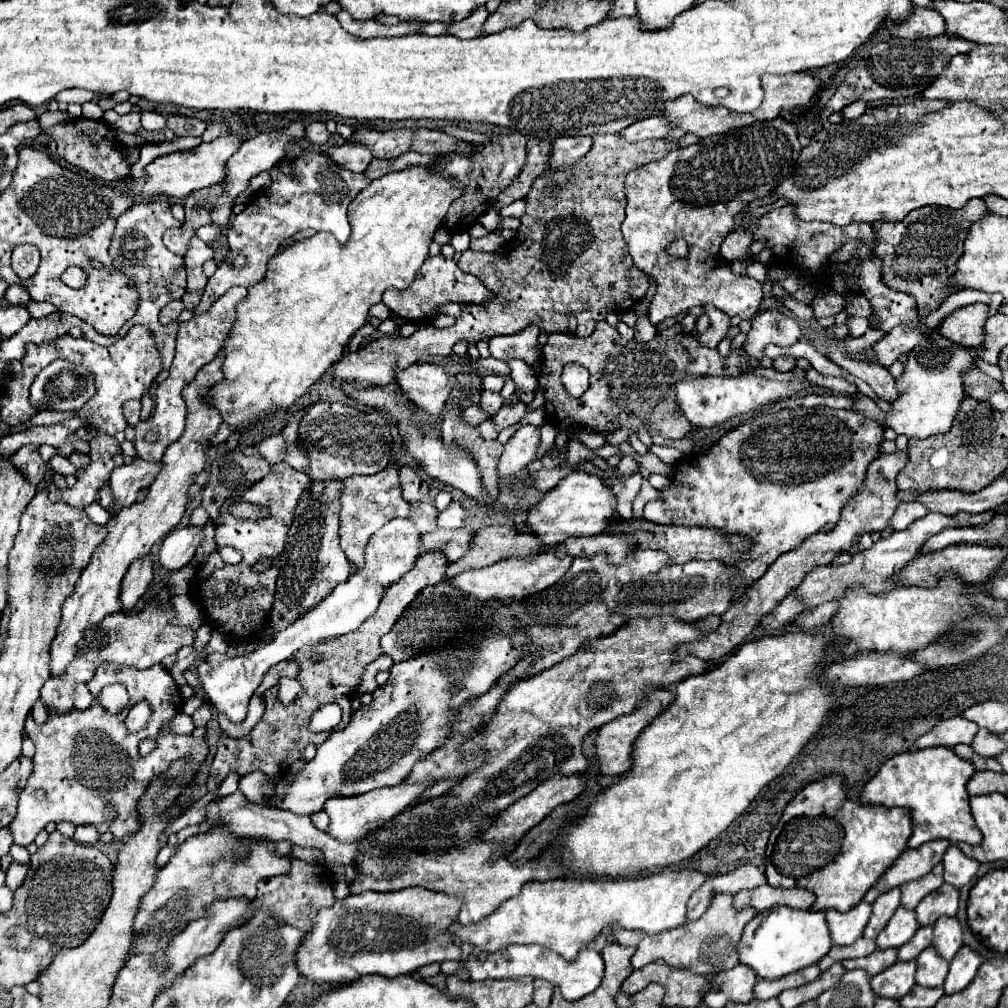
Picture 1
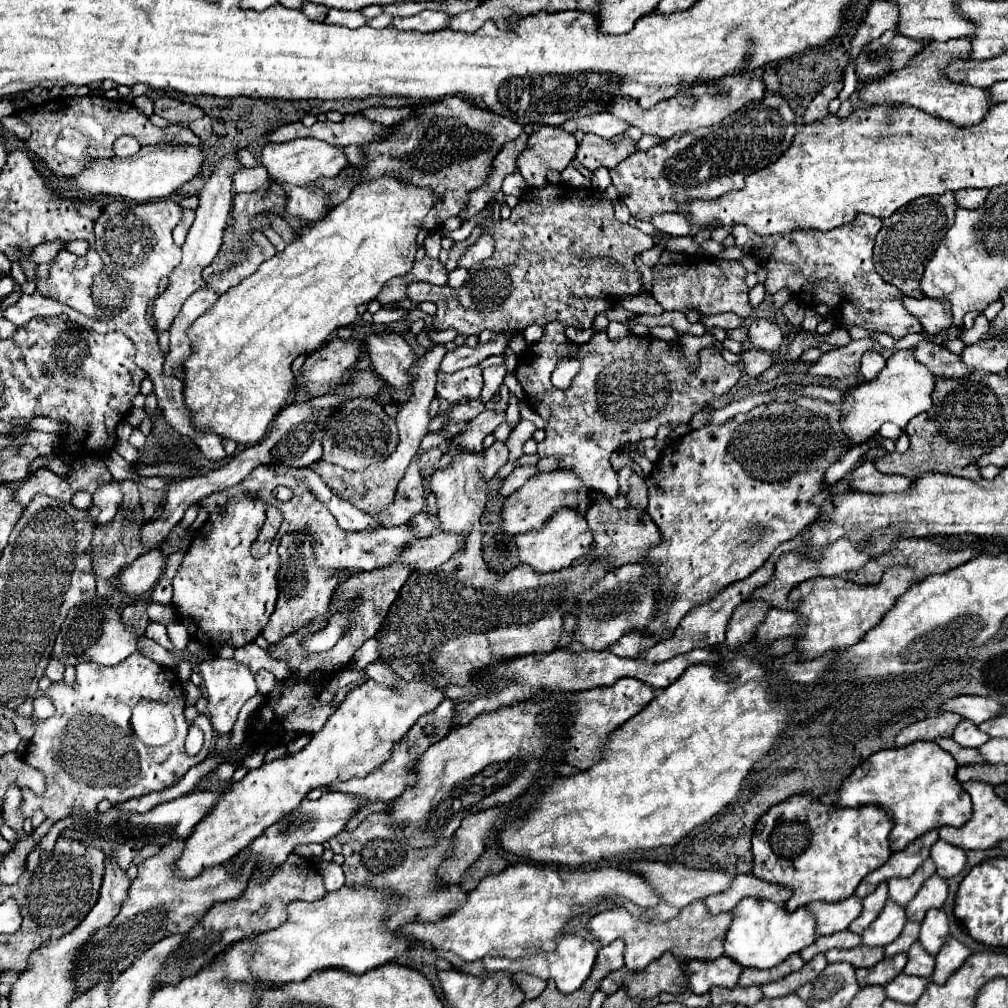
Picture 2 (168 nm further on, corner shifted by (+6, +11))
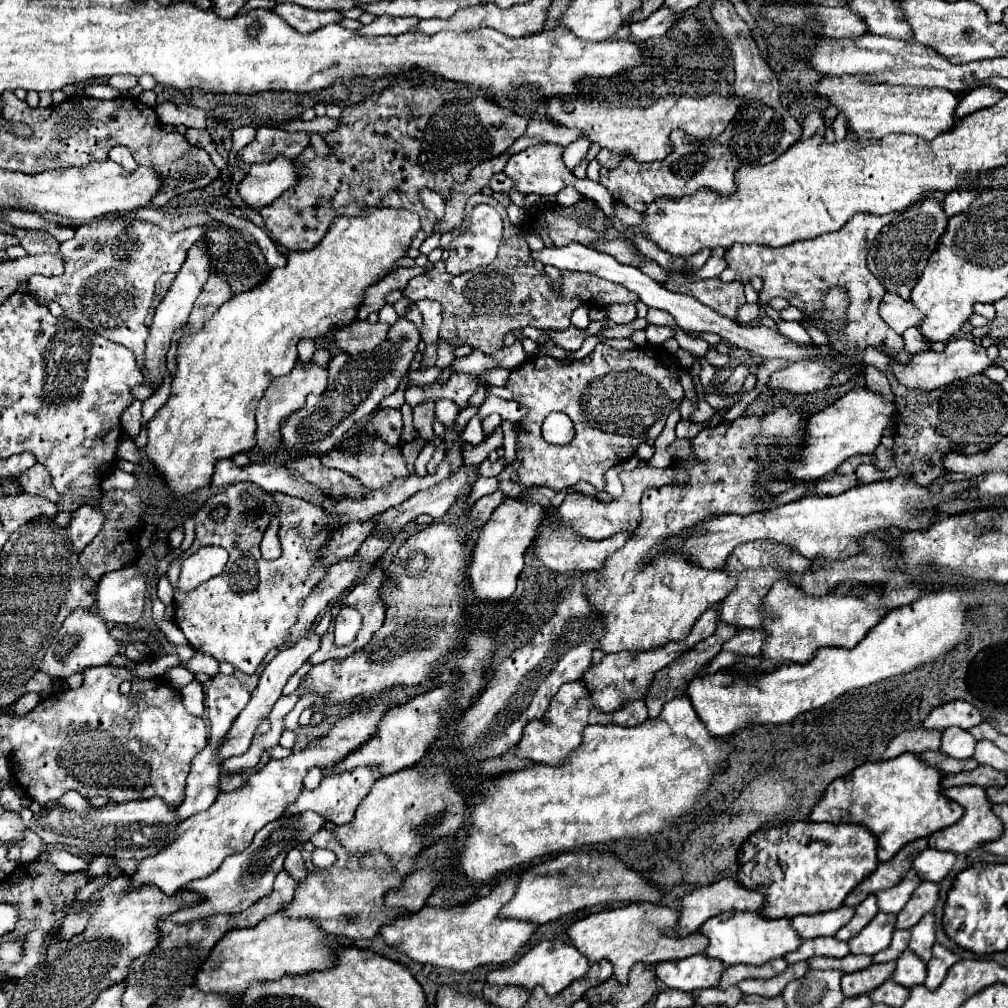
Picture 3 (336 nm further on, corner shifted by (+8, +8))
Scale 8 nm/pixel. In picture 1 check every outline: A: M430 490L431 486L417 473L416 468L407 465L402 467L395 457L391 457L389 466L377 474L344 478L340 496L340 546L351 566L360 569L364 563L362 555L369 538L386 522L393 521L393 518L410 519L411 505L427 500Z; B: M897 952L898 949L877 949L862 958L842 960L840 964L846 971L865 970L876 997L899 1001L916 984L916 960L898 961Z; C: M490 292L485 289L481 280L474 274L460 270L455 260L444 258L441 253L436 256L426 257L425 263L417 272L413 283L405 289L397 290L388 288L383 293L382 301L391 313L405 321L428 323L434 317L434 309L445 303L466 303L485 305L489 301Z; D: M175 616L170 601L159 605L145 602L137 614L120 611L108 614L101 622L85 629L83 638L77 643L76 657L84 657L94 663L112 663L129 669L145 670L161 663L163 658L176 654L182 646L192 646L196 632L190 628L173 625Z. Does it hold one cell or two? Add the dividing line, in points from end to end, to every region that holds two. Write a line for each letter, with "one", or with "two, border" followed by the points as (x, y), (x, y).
A: two, border (402, 467), (399, 470), (401, 494), (410, 505)
B: two, border (897, 960), (884, 969), (870, 977)
C: one
D: one

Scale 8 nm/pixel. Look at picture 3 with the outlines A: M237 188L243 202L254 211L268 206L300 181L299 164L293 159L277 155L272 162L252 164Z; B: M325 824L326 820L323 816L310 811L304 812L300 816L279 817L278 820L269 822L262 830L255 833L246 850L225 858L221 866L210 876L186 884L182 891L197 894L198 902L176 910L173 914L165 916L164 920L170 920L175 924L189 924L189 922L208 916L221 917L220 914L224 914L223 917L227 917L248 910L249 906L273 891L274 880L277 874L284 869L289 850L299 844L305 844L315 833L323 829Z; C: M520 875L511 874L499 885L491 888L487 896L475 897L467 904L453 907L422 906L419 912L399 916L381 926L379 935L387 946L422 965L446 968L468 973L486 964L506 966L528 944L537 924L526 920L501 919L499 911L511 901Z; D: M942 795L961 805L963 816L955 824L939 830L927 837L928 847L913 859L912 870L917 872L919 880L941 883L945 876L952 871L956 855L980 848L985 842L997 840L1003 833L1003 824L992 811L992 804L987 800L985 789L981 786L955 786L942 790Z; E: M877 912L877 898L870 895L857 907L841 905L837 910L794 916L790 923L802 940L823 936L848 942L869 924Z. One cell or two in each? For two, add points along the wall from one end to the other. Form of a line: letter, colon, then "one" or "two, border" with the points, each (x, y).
A: one
B: one
C: one
D: two, border (927, 847), (951, 851), (955, 855)
E: two, border (855, 907), (854, 913), (848, 922), (834, 936)

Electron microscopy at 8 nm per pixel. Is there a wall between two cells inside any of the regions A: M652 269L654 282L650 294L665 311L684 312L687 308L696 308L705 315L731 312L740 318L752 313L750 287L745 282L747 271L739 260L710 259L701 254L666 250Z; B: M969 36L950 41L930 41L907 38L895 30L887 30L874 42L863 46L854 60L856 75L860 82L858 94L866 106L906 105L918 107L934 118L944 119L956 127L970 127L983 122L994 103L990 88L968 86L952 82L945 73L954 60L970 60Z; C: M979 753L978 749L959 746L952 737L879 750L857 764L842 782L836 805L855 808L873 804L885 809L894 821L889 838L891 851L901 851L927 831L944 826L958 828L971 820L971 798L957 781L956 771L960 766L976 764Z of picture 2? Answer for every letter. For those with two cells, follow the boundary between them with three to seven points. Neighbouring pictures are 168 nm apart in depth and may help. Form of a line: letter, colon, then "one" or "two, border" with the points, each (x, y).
A: one
B: two, border (930, 41), (904, 66), (868, 79), (860, 85)
C: two, border (934, 742), (942, 747), (959, 766)

